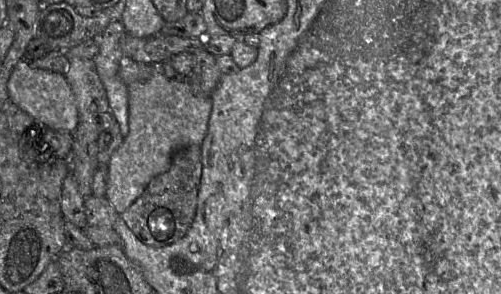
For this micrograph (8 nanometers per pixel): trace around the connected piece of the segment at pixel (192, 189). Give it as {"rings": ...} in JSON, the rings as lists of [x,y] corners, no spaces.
{"rings":[[[191,145],[178,151],[170,169],[146,186],[141,196],[120,217],[144,244],[165,247],[182,239],[191,228],[197,213],[202,176],[201,146]]]}

